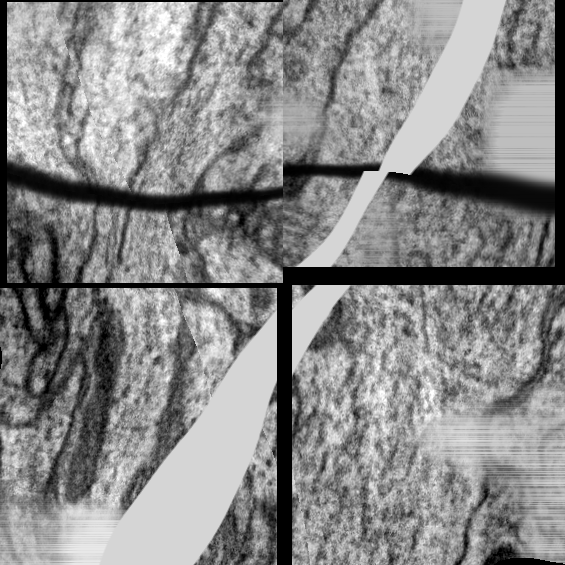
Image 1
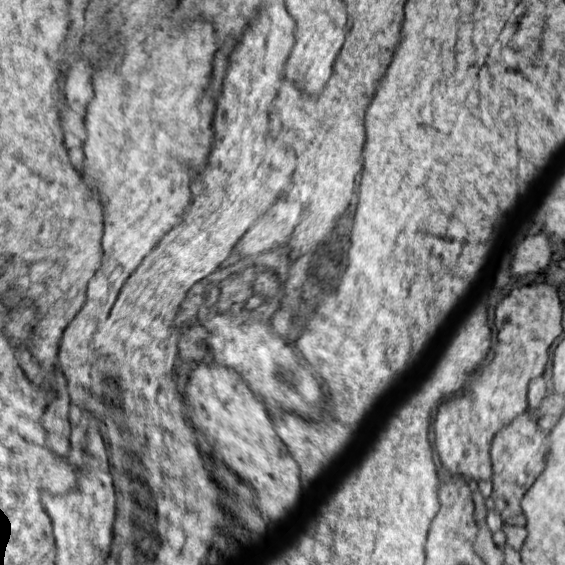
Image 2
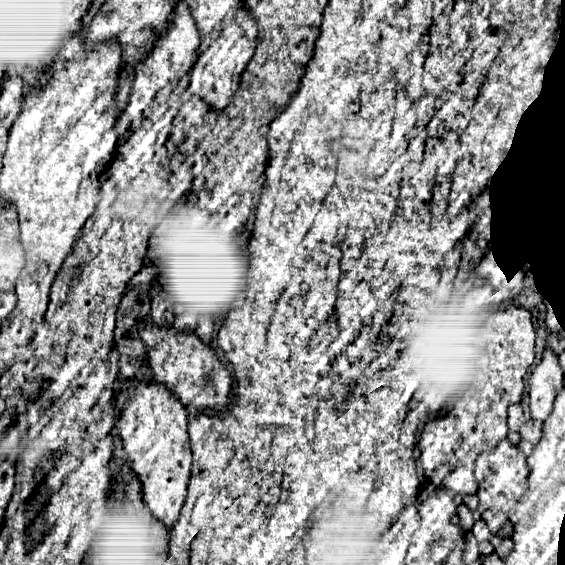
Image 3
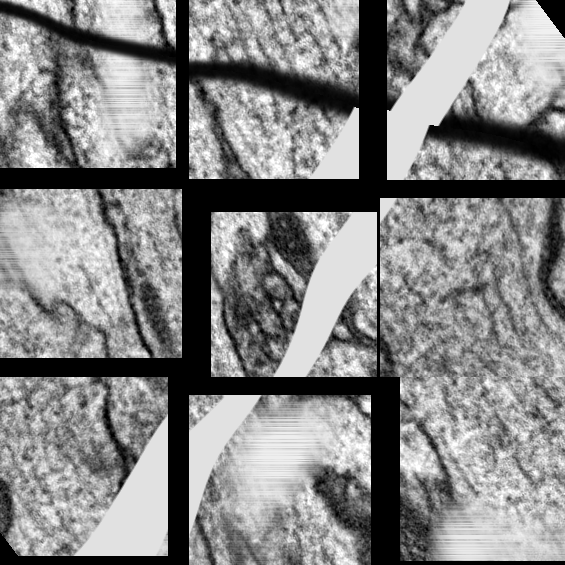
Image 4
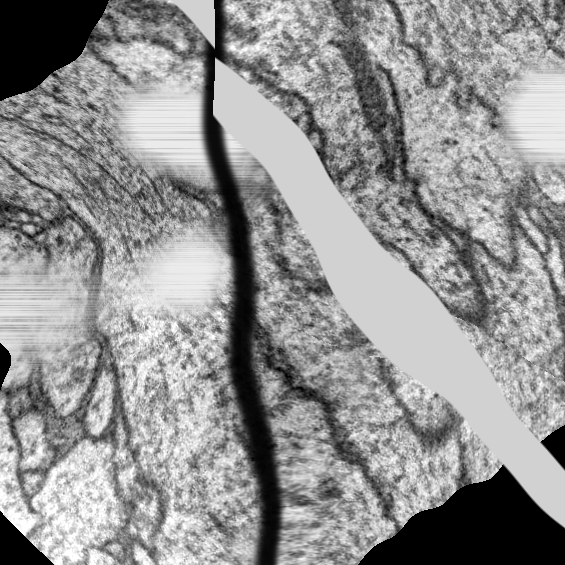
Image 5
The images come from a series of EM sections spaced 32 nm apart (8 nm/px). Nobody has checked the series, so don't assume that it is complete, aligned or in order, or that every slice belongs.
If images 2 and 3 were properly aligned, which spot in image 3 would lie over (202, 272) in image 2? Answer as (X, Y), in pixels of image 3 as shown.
(128, 271)

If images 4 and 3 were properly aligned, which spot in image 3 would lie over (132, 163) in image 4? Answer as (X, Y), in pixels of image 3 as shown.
(159, 171)

